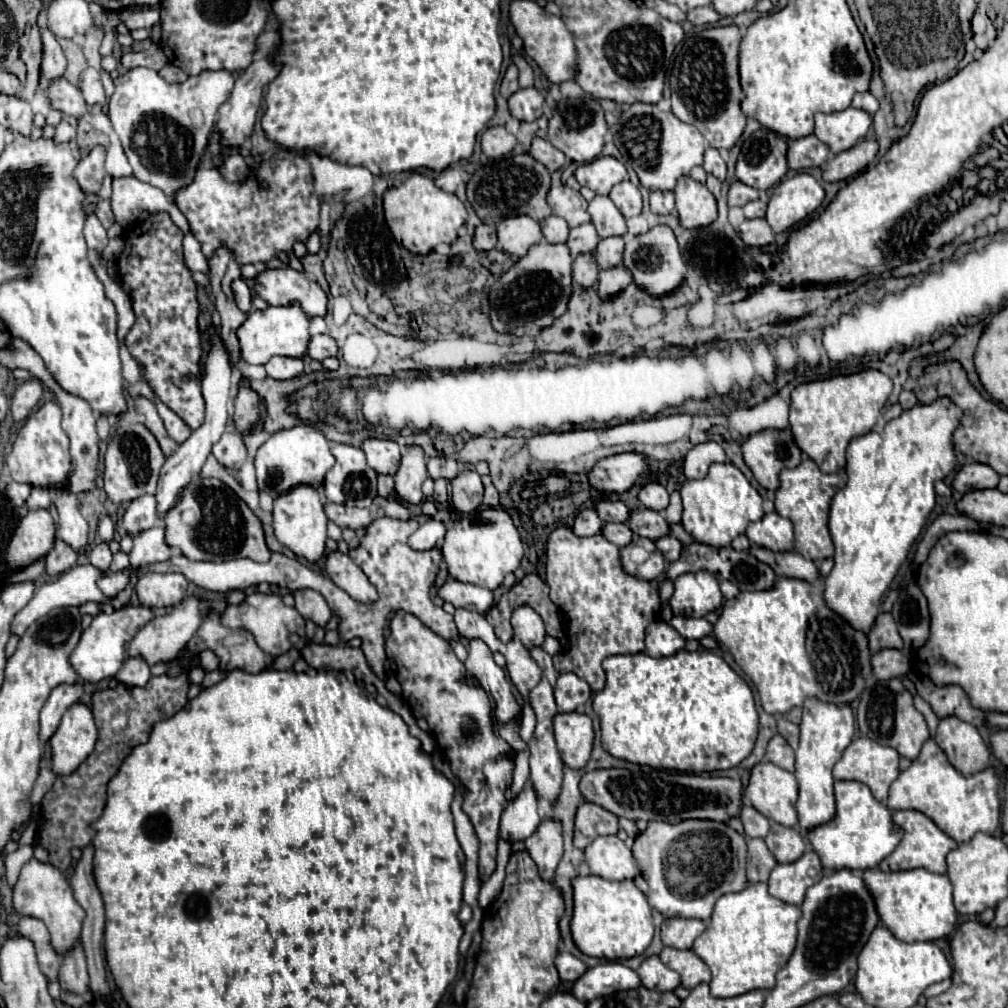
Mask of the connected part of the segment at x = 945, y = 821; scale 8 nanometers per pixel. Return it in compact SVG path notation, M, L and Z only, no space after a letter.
M917 694L914 695L914 705L922 713L930 731L930 738L924 742L922 752L916 760L912 760L910 768L904 770L894 784L890 786L888 808L890 810L920 810L928 818L932 818L938 828L942 828L952 840L966 842L976 832L994 834L1000 826L1000 784L1004 772L996 766L988 766L986 770L974 772L972 776L960 774L946 758L944 750L936 744L935 734L939 719L930 705Z

